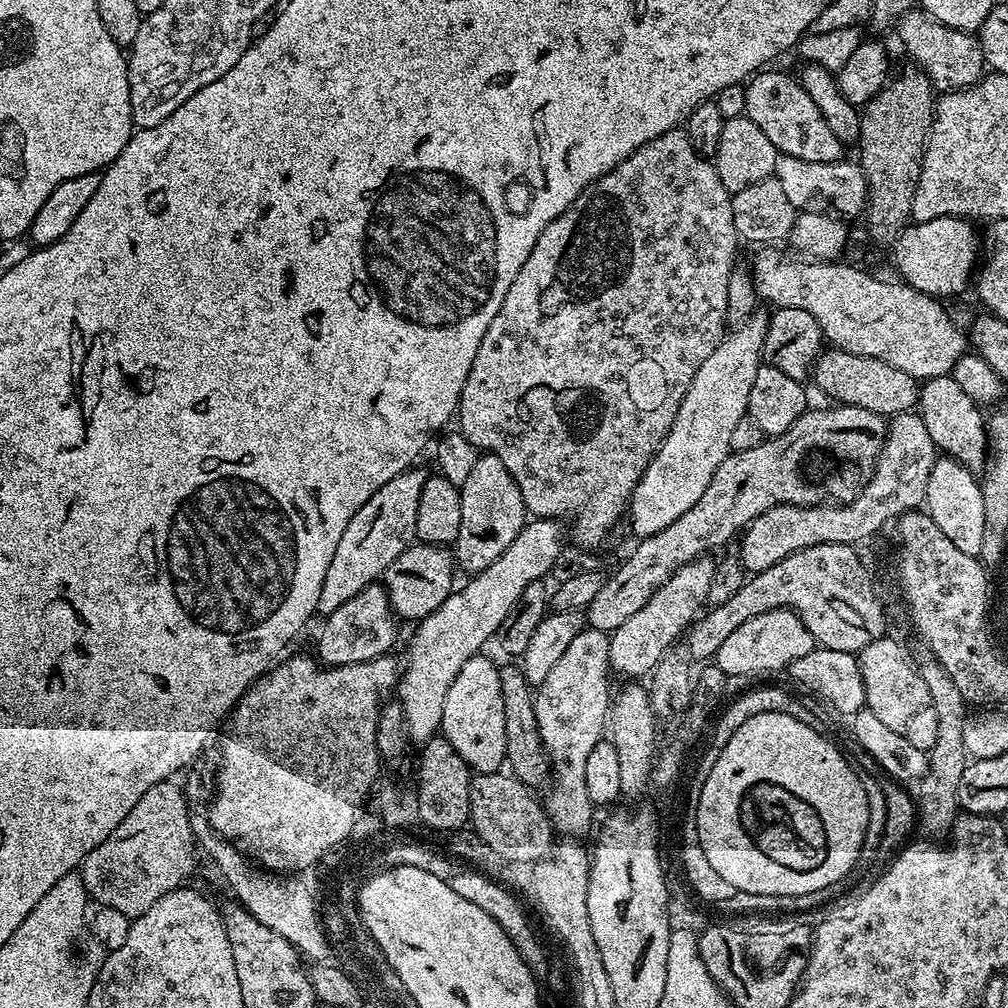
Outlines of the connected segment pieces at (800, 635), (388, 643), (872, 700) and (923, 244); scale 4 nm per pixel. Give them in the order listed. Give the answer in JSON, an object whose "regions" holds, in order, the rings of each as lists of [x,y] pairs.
{"regions":[[[[779,608],[758,614],[750,618],[750,622],[742,622],[742,626],[738,626],[738,630],[734,630],[734,634],[722,642],[716,651],[714,663],[730,678],[760,676],[763,672],[783,673],[792,661],[802,658],[802,654],[810,654],[815,647],[816,639],[800,617],[791,608]]],[[[380,582],[368,584],[358,594],[354,594],[354,598],[338,606],[338,610],[334,610],[323,623],[318,660],[324,666],[341,668],[343,664],[377,660],[379,656],[389,655],[396,644],[398,620],[388,602],[388,589]]],[[[886,634],[881,640],[870,642],[858,653],[860,673],[864,683],[864,702],[866,708],[878,716],[883,725],[890,730],[903,733],[906,722],[917,710],[928,704],[926,682],[920,676],[920,669],[908,661],[908,652],[891,635]]],[[[943,216],[905,228],[894,245],[899,279],[933,298],[958,295],[967,286],[968,279],[969,284],[973,279],[978,268],[976,255],[982,252],[981,237],[979,240],[968,224],[971,223],[959,216]]]]}

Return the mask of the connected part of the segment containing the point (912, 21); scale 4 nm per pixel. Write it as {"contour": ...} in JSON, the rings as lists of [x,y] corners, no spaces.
{"contour":[[[923,10],[905,13],[900,23],[895,25],[894,32],[900,35],[905,50],[916,59],[915,67],[928,75],[937,93],[967,88],[969,84],[976,84],[985,75],[986,65],[980,42],[971,32],[940,24]]]}

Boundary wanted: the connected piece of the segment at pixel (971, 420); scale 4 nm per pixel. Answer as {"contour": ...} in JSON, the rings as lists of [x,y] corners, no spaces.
{"contour":[[[951,375],[934,376],[921,387],[918,414],[924,419],[930,438],[941,453],[958,461],[973,474],[983,473],[986,468],[986,420],[983,415],[980,417],[980,412],[978,405],[969,396],[962,394],[962,386],[958,386],[958,382]]]}

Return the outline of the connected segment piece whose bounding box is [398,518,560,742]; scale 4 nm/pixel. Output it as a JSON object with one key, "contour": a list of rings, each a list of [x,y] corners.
{"contour":[[[536,518],[525,523],[514,542],[484,572],[475,573],[464,589],[453,590],[424,620],[415,625],[416,633],[408,644],[408,661],[403,661],[398,676],[398,703],[404,711],[406,732],[413,741],[427,742],[441,731],[442,710],[454,678],[466,662],[481,651],[492,635],[503,629],[520,596],[544,575],[560,556],[560,528],[555,519]]]}

